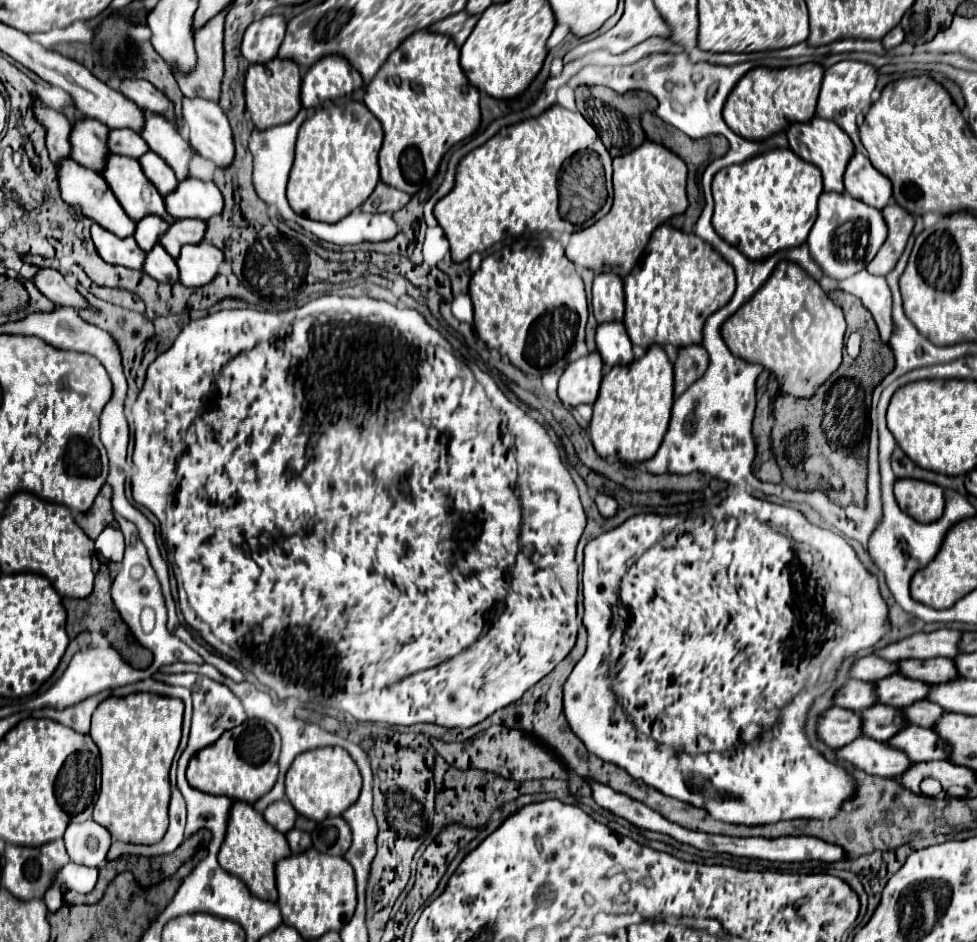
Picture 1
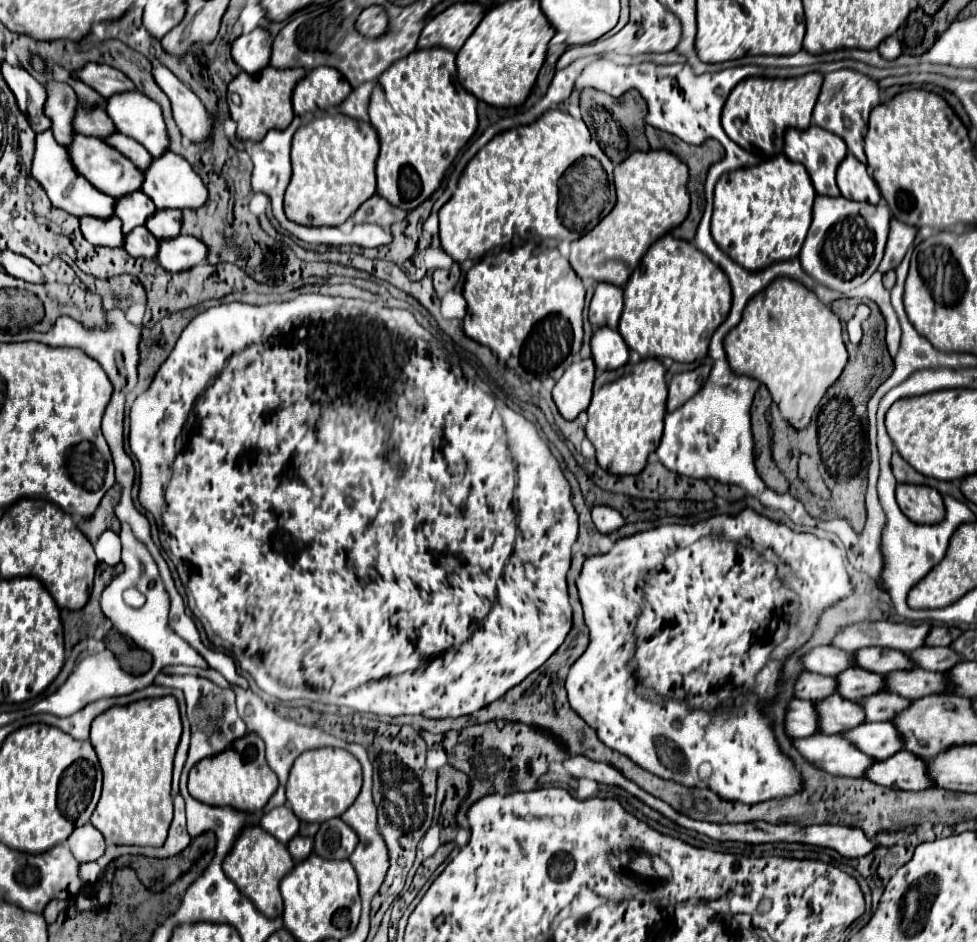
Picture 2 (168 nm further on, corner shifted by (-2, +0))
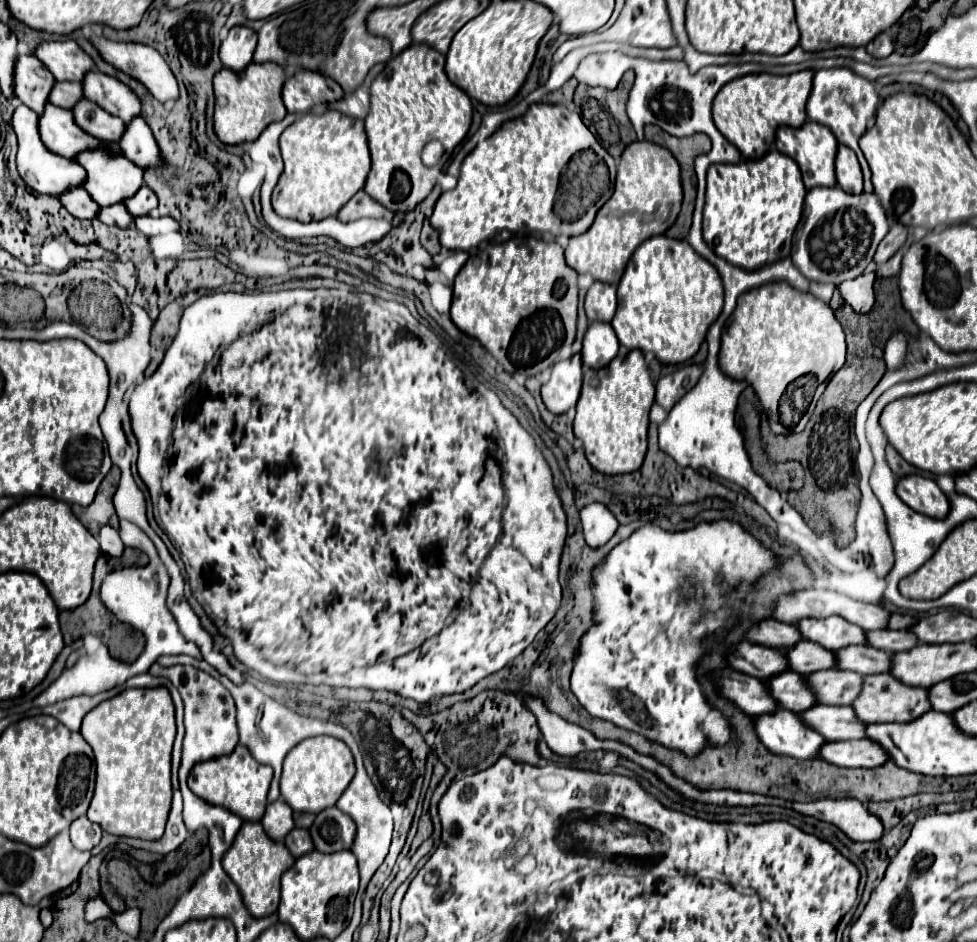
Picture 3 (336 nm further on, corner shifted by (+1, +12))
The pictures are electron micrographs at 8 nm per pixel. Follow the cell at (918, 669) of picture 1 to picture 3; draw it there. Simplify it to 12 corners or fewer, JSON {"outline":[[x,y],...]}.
{"outline":[[839,616],[801,620],[807,640],[831,652],[867,646],[863,628]]}

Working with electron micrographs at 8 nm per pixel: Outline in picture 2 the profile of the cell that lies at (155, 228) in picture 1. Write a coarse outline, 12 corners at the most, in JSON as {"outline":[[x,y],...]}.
{"outline":[[142,190],[120,196],[114,214],[122,232],[142,226],[156,206]]}

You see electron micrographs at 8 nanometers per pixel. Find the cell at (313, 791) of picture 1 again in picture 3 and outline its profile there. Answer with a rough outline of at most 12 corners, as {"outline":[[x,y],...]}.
{"outline":[[333,736],[297,744],[281,796],[295,812],[335,806],[355,776]]}

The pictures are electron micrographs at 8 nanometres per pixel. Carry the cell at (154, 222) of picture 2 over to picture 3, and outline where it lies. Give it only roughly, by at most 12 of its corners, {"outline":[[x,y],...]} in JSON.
{"outline":[[141,186],[125,206],[133,216],[147,216],[159,206],[151,188]]}

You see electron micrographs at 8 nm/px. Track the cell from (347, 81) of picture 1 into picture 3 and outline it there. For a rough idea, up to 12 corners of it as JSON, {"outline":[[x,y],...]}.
{"outline":[[299,70],[283,84],[287,112],[343,98],[333,78]]}

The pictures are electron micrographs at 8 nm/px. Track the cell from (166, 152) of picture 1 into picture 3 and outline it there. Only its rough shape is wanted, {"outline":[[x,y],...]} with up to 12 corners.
{"outline":[[89,72],[83,94],[125,124],[139,96],[115,76]]}

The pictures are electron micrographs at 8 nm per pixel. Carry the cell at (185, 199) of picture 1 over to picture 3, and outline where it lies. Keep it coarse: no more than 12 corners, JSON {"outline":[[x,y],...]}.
{"outline":[[143,118],[119,140],[125,158],[143,170],[167,166]]}

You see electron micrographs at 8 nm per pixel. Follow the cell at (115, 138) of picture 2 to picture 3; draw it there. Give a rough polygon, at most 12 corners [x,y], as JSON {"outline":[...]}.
{"outline":[[91,100],[75,108],[75,122],[103,142],[117,142],[125,124]]}

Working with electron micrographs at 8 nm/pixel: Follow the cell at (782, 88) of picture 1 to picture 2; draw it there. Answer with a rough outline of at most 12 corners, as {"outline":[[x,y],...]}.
{"outline":[[822,74],[746,78],[728,96],[722,128],[772,158],[784,130],[812,122]]}

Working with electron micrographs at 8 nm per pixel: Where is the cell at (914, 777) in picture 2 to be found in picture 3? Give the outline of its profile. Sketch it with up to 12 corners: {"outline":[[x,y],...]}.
{"outline":[[873,740],[827,742],[821,758],[843,768],[889,762]]}

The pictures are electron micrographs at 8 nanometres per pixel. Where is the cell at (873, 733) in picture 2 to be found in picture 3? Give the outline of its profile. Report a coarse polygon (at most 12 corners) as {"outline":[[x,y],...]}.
{"outline":[[817,704],[799,714],[827,740],[865,738],[851,706]]}

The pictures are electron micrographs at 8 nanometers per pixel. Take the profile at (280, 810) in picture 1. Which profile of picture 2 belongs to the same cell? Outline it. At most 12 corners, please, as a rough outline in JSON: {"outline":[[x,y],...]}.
{"outline":[[288,806],[264,814],[260,826],[278,842],[298,834],[300,820]]}

